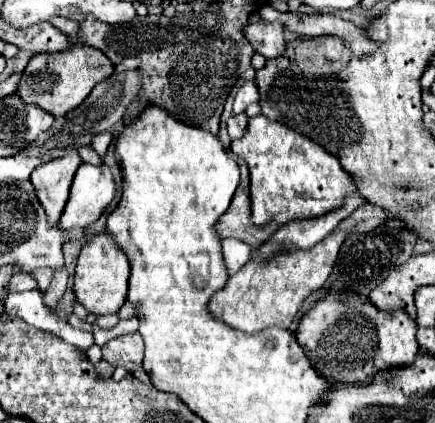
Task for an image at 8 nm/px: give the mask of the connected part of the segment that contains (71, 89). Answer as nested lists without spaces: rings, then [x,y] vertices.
[[[70,46],[62,52],[46,52],[32,56],[16,92],[26,104],[36,104],[52,116],[64,116],[76,106],[80,106],[88,98],[92,88],[112,76],[112,72],[114,64],[100,50],[90,46]]]

